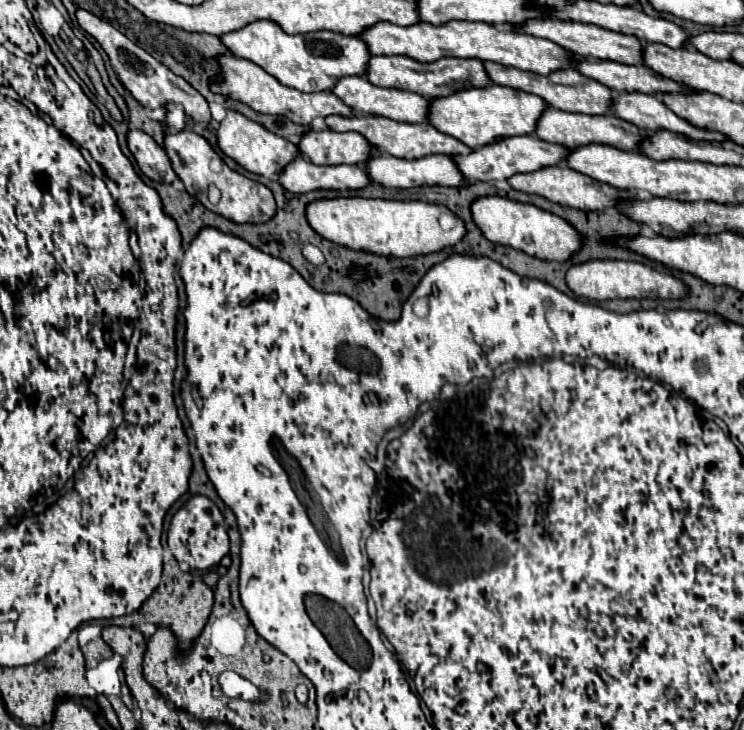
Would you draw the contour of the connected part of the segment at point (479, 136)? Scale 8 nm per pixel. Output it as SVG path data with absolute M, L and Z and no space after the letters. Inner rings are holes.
M492 83L484 89L466 89L450 97L432 99L430 123L436 129L442 129L442 133L450 133L450 137L462 141L464 145L482 149L484 145L492 145L508 137L534 135L536 123L546 109L548 103L538 95Z

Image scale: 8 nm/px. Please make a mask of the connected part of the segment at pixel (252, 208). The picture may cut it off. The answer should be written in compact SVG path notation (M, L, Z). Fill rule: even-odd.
M190 129L174 133L174 135L166 135L164 139L164 149L172 161L172 167L176 171L176 175L180 177L180 181L184 183L186 191L196 197L198 201L202 201L204 207L208 207L210 211L222 215L224 219L230 219L234 223L266 223L276 215L276 201L274 195L268 187L264 187L258 181L252 181L236 171L232 171L226 163L222 163L220 159L212 161L212 157L220 157L214 147L200 135L192 133ZM214 183L220 191L222 191L222 199L218 205L212 205L208 201L208 185Z

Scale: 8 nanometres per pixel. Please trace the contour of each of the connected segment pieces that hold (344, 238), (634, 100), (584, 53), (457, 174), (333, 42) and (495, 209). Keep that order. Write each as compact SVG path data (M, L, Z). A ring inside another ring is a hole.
M340 197L312 201L306 207L310 227L324 239L350 247L354 251L368 251L382 257L416 257L442 251L460 243L466 235L464 221L456 217L444 205L424 201L384 201L384 199L362 199L362 197ZM444 219L456 219L454 225Z
M614 93L614 115L622 117L644 131L672 131L694 141L728 141L724 133L700 129L668 109L656 95Z
M550 19L550 21L526 21L526 25L522 25L522 29L518 29L518 31L554 41L560 47L564 47L570 53L574 53L578 57L584 57L584 59L590 57L590 59L602 59L602 61L618 61L618 63L626 63L626 65L640 65L642 59L644 59L644 47L636 37L626 37L622 33L602 29L598 25Z
M376 155L368 163L368 175L372 181L384 185L384 187L398 187L398 189L410 189L410 187L466 187L468 181L458 169L458 165L448 155L430 155L422 157L418 161L406 161L390 155Z
M254 21L240 31L222 35L222 43L242 59L260 65L266 73L274 75L282 85L294 87L304 93L332 91L342 77L364 77L370 61L368 45L360 37L346 37L334 31L314 31L306 35L288 35L274 21Z
M482 197L472 205L474 223L486 233L486 237L498 245L510 245L542 261L566 263L576 251L582 249L582 235L562 217L542 211L528 203L518 203L506 197Z

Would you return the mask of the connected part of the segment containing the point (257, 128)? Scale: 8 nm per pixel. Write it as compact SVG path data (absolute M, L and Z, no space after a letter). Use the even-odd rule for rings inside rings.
M226 111L226 117L218 129L218 145L240 167L244 167L246 171L256 173L256 175L264 175L264 177L278 175L288 163L292 163L294 159L300 157L298 145L290 143L288 139L284 139L280 135L270 133L264 125L258 125L256 121L250 121L236 111Z

